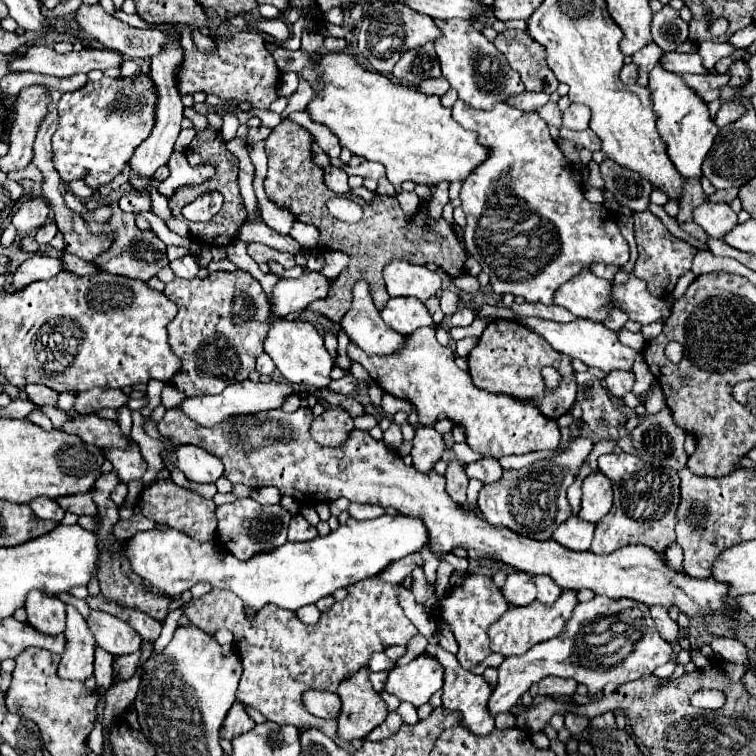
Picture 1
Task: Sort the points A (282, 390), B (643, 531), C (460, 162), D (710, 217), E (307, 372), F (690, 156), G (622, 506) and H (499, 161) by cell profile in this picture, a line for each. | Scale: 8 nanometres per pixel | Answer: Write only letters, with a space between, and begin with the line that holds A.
A
B G
C
D
E
F
H

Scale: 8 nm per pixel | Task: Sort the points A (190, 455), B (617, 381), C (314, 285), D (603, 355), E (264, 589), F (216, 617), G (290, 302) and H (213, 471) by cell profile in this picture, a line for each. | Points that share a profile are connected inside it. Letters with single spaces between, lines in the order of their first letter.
A H
B
C G
D
E
F

